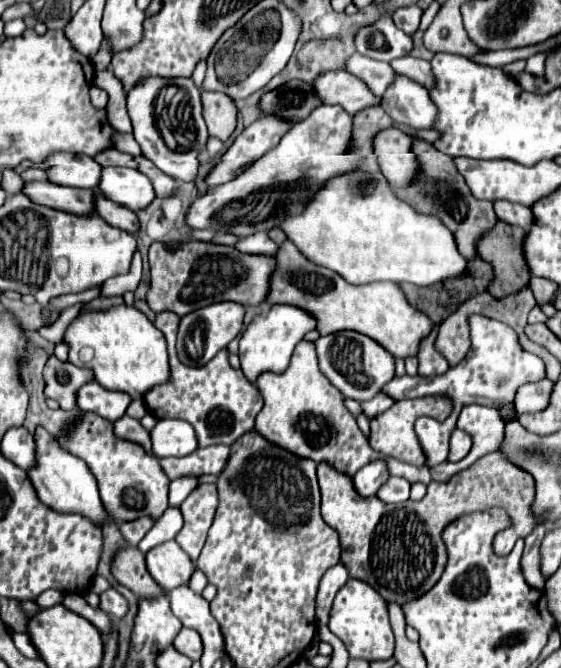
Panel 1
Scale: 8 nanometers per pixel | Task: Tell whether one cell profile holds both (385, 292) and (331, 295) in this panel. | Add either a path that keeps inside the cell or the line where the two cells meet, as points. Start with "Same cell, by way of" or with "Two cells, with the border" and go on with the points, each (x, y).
Same cell, by way of (358, 295)

